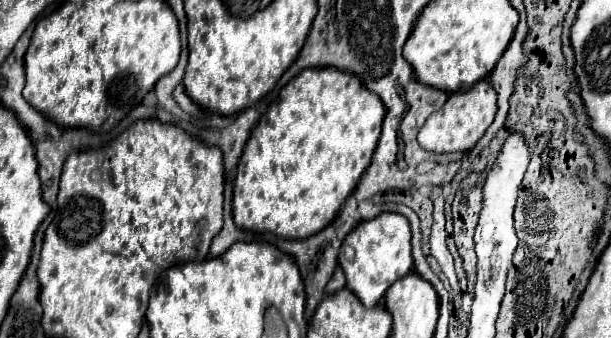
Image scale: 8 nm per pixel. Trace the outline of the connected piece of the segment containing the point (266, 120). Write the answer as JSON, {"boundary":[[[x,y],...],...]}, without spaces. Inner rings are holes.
{"boundary":[[[307,68],[303,72],[299,72],[281,92],[279,98],[269,106],[269,110],[259,118],[259,122],[255,124],[255,128],[251,130],[251,138],[247,140],[245,152],[239,160],[237,166],[237,178],[235,178],[235,194],[233,194],[233,216],[235,216],[235,224],[239,224],[239,228],[245,230],[253,230],[253,232],[271,232],[279,238],[287,238],[287,240],[297,240],[297,238],[309,238],[317,232],[321,232],[341,210],[345,198],[355,190],[361,174],[365,172],[365,168],[371,162],[371,156],[377,148],[379,136],[381,136],[381,124],[385,118],[385,106],[381,102],[381,98],[367,90],[363,86],[363,82],[351,74],[351,72],[343,72],[337,68]]]}

